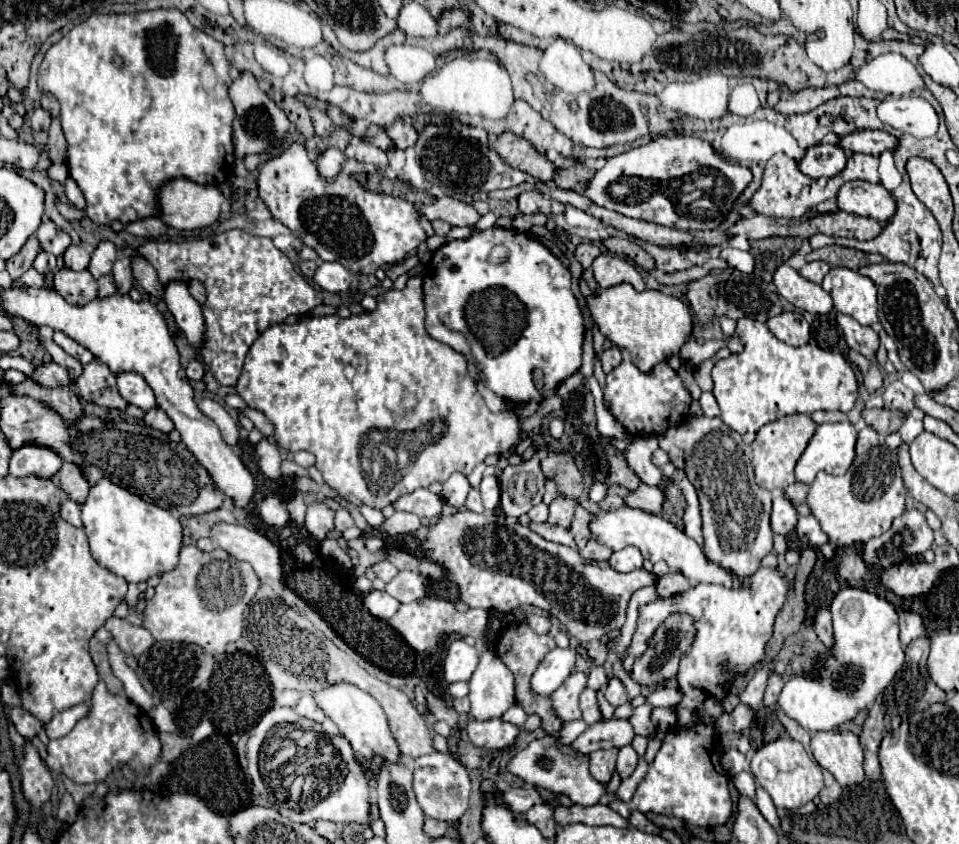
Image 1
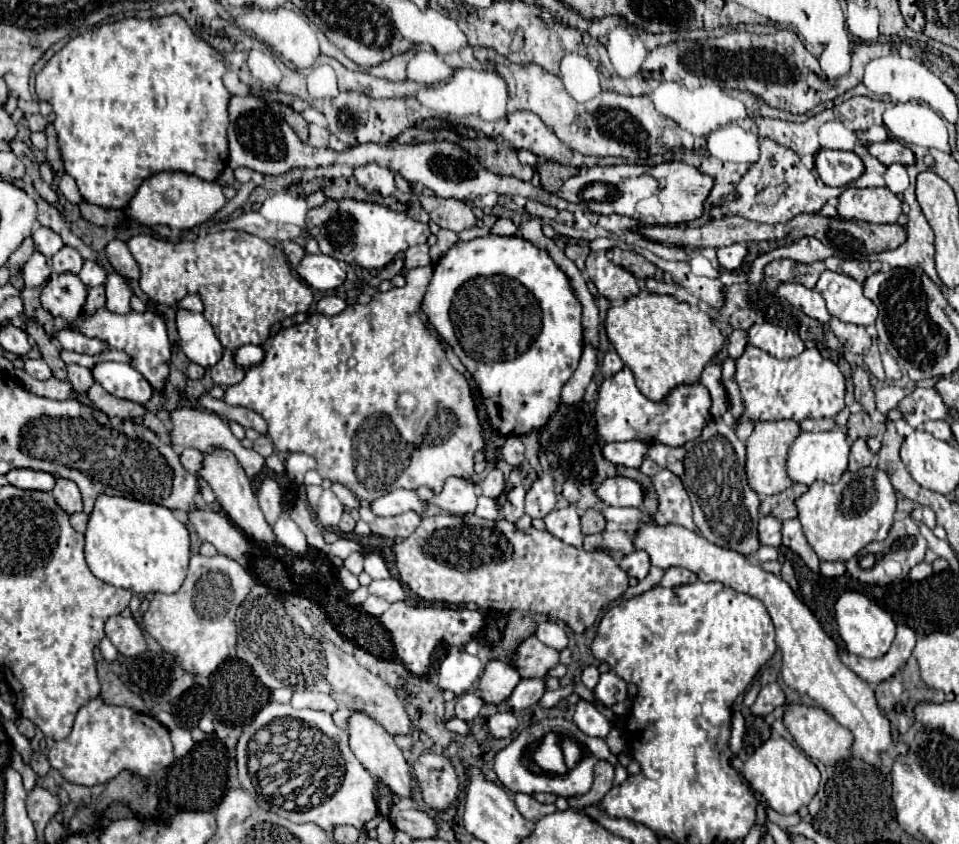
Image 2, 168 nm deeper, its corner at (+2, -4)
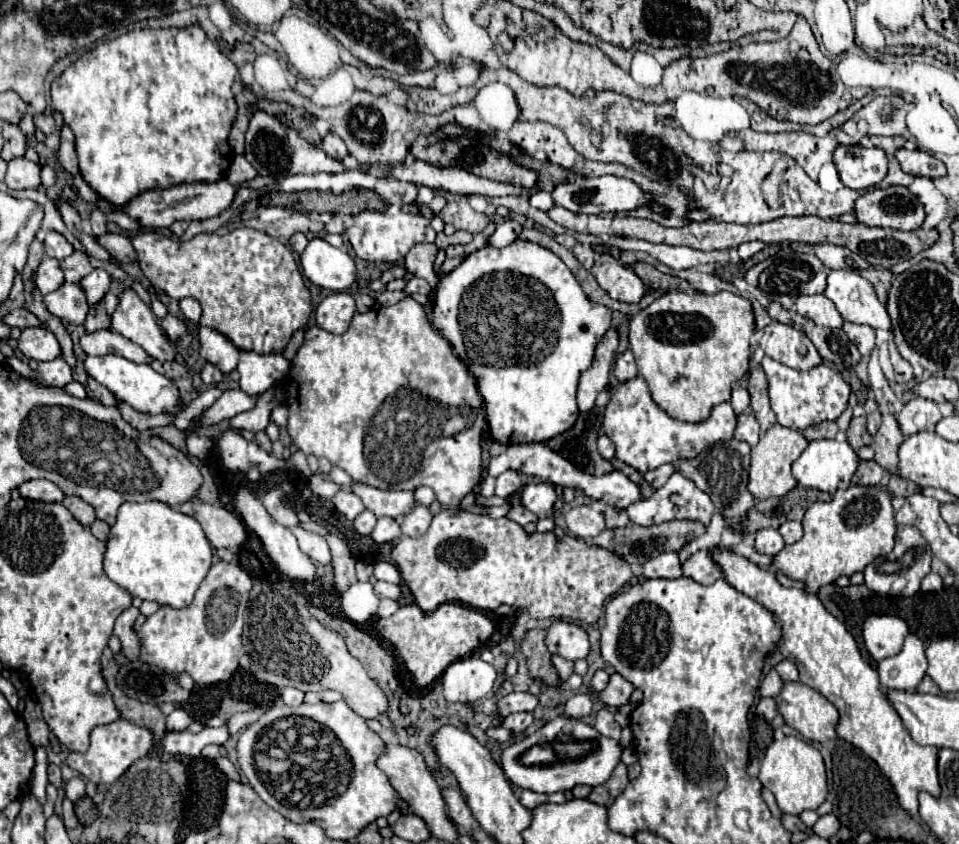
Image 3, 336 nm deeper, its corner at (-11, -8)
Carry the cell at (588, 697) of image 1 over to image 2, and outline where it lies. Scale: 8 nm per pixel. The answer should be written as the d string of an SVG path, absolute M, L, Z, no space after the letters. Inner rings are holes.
M579 700L577 708L575 708L575 716L573 722L589 736L599 736L605 738L611 730L611 722L589 702Z

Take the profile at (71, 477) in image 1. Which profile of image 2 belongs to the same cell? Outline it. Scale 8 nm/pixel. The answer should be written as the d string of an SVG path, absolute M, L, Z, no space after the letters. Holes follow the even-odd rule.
M59 478L51 494L53 494L55 502L57 502L67 514L75 514L75 512L81 512L81 510L83 510L81 492L79 492L77 484L73 484L71 480Z

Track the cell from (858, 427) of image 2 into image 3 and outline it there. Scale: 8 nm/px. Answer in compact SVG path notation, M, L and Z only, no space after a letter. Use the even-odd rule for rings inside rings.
M866 416L852 418L850 428L848 428L848 442L850 442L850 446L852 446L856 452L858 452L862 446L866 446L866 444L872 442L872 436L870 436L868 430L866 430Z

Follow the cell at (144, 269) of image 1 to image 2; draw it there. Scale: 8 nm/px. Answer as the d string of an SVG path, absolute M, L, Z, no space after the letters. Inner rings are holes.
M119 238L111 240L107 246L105 246L105 254L111 262L111 266L115 268L115 272L119 272L123 278L129 278L129 280L139 280L141 272L139 272L139 266L135 262L135 258L131 256L127 244Z

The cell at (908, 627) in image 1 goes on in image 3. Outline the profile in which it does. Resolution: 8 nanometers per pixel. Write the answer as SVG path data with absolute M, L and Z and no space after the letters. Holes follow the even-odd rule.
M908 634L900 654L878 662L878 674L884 688L914 690L926 676L926 654L922 640Z

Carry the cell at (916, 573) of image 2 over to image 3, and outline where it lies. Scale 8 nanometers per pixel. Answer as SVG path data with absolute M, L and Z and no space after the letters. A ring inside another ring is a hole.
M930 572L924 580L922 580L922 590L924 592L936 592L942 588L942 576L940 574L934 574Z

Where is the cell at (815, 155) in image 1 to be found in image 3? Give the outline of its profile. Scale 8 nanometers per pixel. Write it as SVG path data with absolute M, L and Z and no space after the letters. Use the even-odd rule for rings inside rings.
M838 146L834 152L834 164L842 184L852 190L864 190L880 184L888 170L886 152L880 148Z

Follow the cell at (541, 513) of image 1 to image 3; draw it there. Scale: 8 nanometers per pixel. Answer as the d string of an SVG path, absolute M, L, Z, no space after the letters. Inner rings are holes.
M532 482L522 488L522 506L534 512L540 520L552 518L558 502L558 492L550 482Z

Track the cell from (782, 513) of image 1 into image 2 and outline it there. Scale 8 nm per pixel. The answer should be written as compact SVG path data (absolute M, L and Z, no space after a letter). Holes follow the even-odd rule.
M773 516L761 518L757 524L757 536L765 546L781 546L781 522Z

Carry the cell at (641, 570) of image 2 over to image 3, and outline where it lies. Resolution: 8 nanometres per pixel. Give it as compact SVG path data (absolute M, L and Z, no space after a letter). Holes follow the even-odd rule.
M664 552L658 554L656 558L650 558L642 564L642 576L644 578L680 578L682 576L682 568L678 562L676 552Z

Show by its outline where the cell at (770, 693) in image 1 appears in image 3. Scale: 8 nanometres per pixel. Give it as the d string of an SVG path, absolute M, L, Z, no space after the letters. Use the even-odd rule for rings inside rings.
M760 698L758 706L756 706L756 714L766 718L768 722L772 722L772 718L778 714L778 706L776 706L776 700L774 698Z

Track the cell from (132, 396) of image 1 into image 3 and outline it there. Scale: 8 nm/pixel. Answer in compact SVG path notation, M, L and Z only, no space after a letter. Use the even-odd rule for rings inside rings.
M88 356L84 360L84 368L88 376L106 386L118 400L130 404L138 412L150 412L150 414L176 412L180 406L178 388L174 386L174 382L152 370L148 364L136 364L122 356Z

